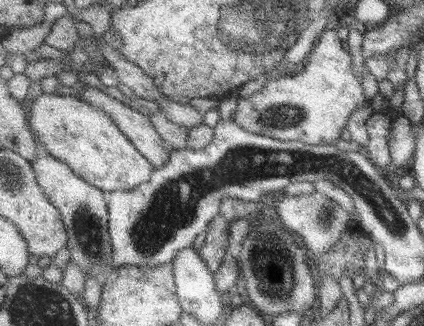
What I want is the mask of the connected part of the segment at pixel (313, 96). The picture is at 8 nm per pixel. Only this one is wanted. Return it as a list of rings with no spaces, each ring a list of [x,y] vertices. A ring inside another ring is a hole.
[[[336,29],[322,31],[300,69],[293,71],[289,76],[273,75],[261,90],[252,93],[248,98],[238,100],[235,122],[248,132],[258,133],[260,136],[272,136],[286,142],[302,141],[314,146],[339,142],[342,130],[348,126],[350,116],[356,110],[368,104],[372,105],[372,100],[369,102],[366,98],[362,78],[356,76],[356,70],[352,66],[352,56],[342,42],[336,34]]]

